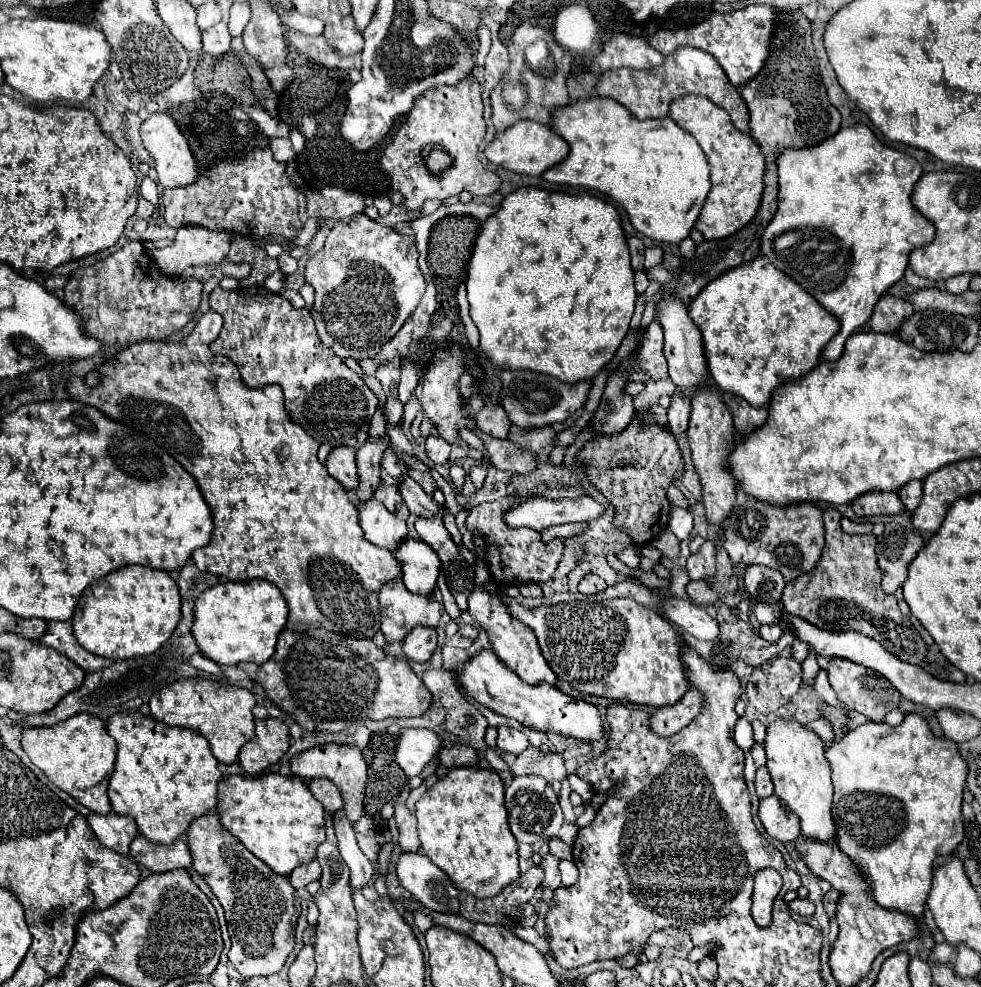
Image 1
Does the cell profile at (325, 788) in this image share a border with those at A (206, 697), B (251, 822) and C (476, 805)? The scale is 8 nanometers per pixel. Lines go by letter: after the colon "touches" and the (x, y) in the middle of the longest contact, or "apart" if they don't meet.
A: apart
B: touches (316, 798)
C: apart

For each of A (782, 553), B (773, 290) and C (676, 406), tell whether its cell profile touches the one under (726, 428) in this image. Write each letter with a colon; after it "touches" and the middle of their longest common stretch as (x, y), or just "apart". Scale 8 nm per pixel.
A: touches (728, 516)
B: touches (716, 387)
C: touches (689, 415)

